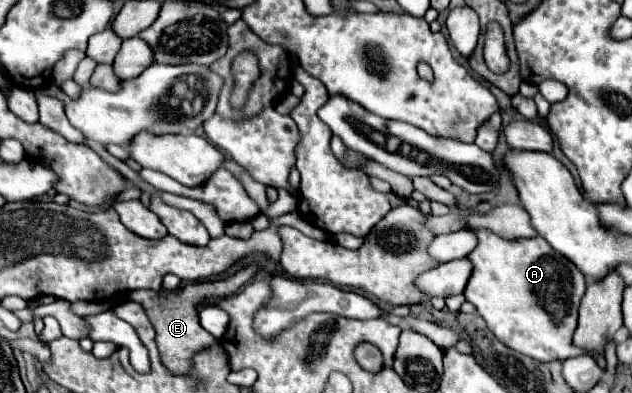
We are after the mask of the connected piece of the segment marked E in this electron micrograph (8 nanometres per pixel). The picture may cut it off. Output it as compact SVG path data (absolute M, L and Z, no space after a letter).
M252 263L240 271L236 271L232 277L228 279L220 279L220 281L202 281L202 283L186 283L184 287L180 287L178 291L160 291L139 289L130 293L132 301L138 301L140 305L144 305L150 323L154 325L156 331L156 344L164 366L176 375L186 375L189 373L193 361L192 355L196 353L196 349L204 349L210 347L212 341L216 341L208 331L204 331L199 321L199 312L196 309L198 303L212 299L212 297L228 297L232 293L236 293L244 283L248 283L256 273L260 271L260 263Z

